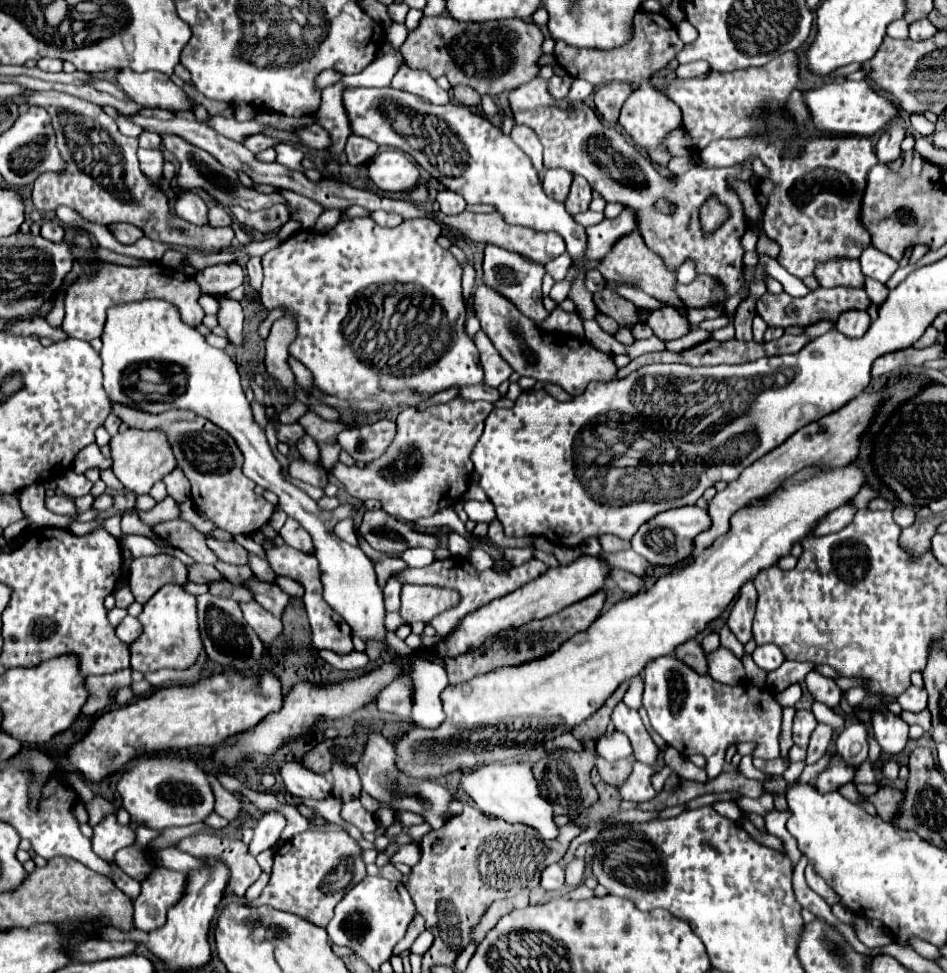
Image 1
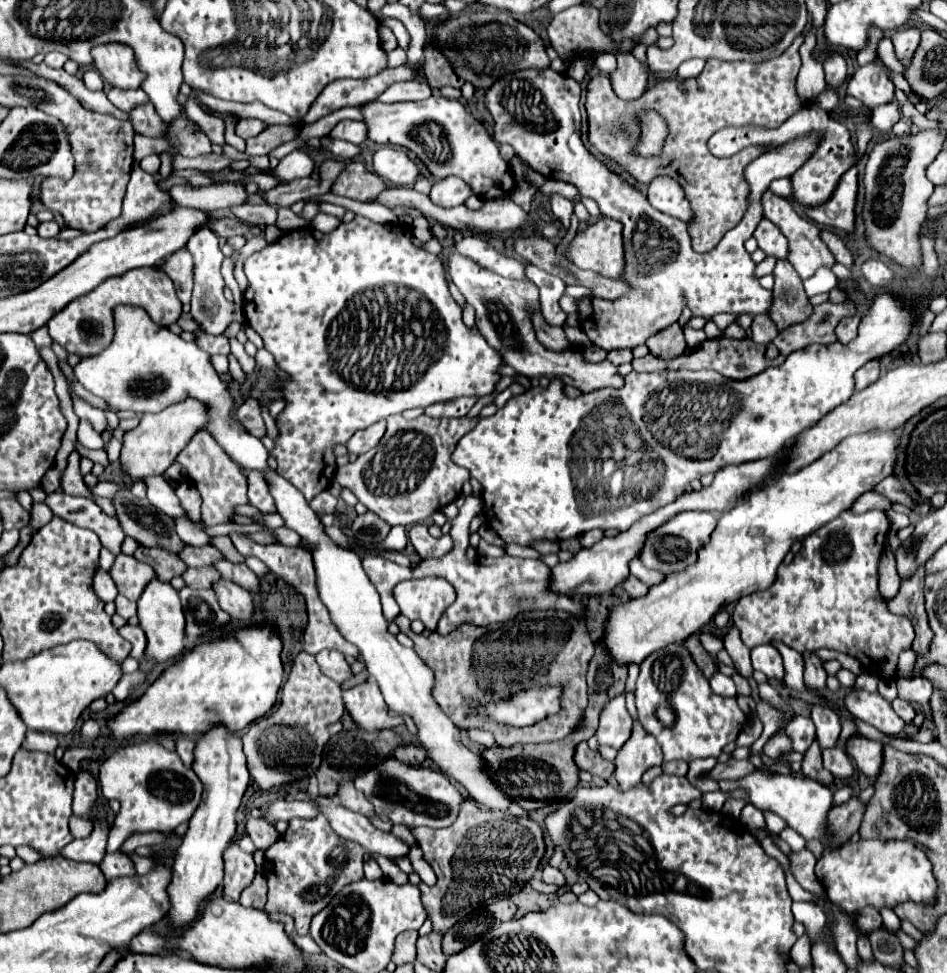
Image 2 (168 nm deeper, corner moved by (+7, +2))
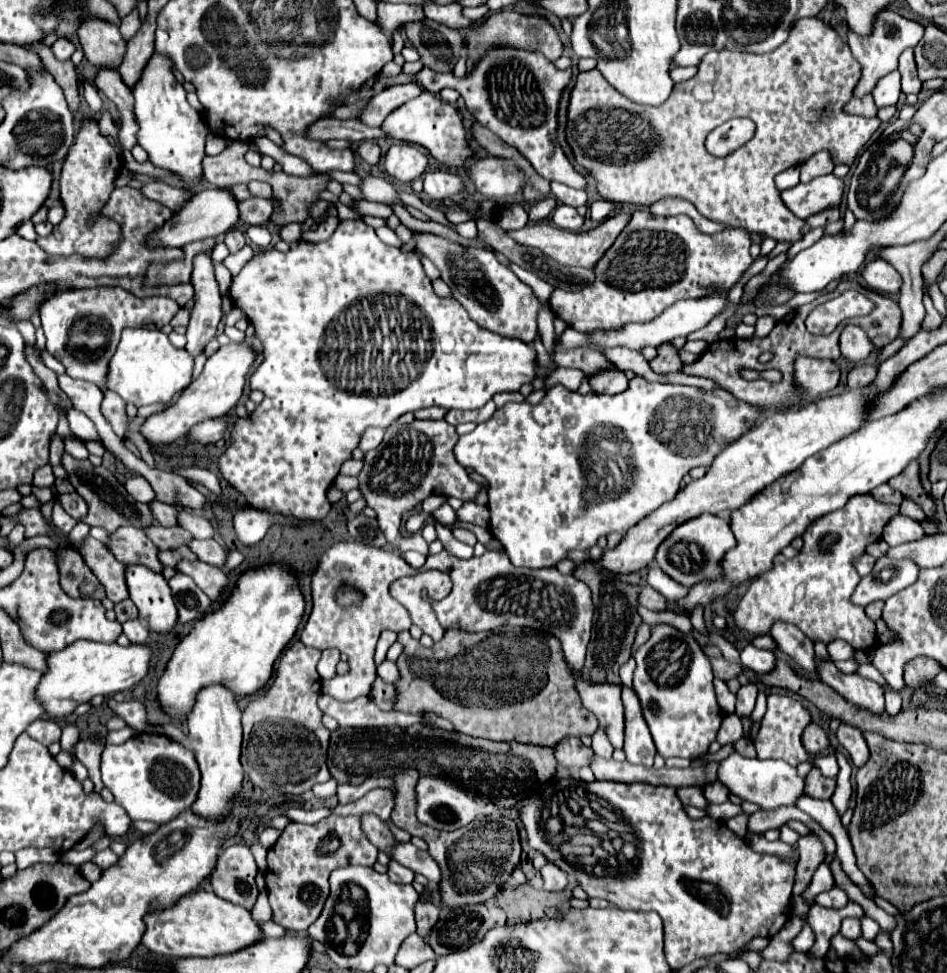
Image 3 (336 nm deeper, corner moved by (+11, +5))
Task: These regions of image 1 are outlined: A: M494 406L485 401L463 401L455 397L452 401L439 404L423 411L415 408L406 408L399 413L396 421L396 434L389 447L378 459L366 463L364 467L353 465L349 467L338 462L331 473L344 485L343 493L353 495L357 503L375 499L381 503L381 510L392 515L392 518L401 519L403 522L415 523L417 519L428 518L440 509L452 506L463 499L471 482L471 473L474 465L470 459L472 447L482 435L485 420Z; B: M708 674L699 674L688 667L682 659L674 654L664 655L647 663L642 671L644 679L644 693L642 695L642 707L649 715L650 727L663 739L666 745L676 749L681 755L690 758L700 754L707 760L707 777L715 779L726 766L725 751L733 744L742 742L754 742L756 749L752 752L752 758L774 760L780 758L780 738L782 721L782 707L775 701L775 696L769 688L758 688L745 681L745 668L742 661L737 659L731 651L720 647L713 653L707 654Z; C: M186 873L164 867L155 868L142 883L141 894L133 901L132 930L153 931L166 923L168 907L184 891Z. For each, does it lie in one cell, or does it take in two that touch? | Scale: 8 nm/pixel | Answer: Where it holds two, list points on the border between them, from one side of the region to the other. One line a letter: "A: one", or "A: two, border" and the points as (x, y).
A: one
B: two, border (707, 674), (716, 681), (728, 685), (746, 682)
C: one

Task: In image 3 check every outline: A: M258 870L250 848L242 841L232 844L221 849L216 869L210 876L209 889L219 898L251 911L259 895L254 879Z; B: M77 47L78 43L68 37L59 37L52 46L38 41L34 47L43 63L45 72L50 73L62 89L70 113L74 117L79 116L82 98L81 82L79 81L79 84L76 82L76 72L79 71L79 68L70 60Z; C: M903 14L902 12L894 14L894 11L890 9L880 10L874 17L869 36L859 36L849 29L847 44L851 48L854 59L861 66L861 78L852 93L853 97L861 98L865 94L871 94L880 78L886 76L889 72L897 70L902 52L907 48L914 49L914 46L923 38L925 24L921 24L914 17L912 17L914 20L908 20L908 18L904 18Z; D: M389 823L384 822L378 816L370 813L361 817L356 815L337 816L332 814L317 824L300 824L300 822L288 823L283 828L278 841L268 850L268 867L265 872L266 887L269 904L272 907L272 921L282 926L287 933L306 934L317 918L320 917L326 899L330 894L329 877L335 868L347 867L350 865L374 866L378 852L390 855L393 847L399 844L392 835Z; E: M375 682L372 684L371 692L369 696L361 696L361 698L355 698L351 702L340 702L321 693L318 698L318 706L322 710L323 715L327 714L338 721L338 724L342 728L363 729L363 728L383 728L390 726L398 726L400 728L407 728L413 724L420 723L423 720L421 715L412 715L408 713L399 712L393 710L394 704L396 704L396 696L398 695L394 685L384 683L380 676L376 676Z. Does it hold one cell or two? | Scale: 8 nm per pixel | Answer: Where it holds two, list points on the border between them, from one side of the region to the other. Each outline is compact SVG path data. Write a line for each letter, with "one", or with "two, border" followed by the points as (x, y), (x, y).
A: one
B: two, border (51, 46), (52, 52), (61, 60), (69, 59)
C: one
D: two, border (361, 817), (360, 827), (367, 839), (378, 851)
E: two, border (368, 696), (381, 709), (386, 711), (392, 710)

